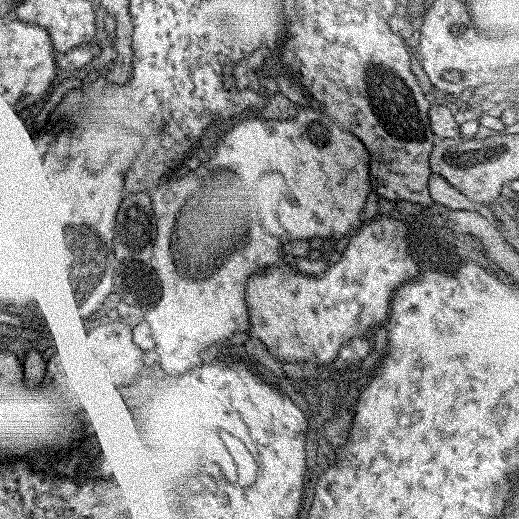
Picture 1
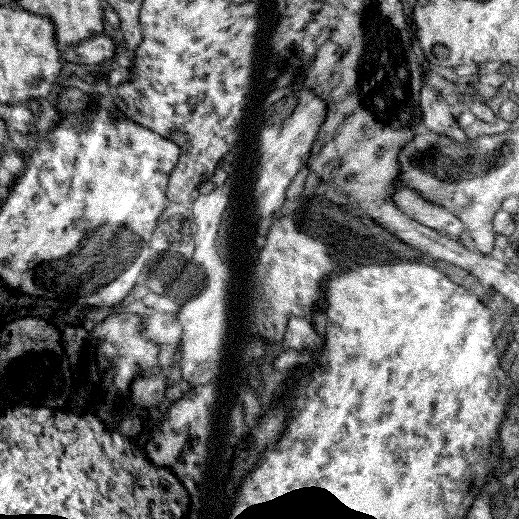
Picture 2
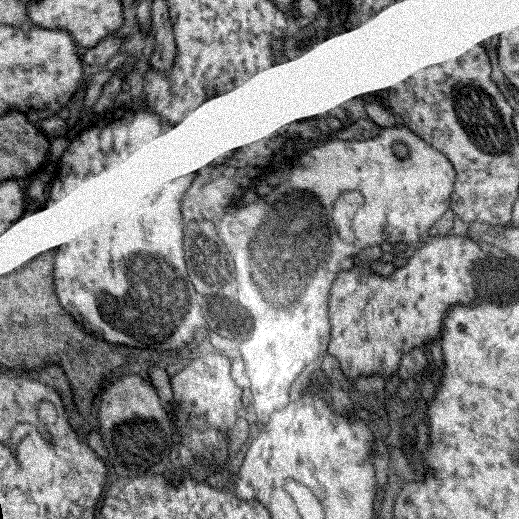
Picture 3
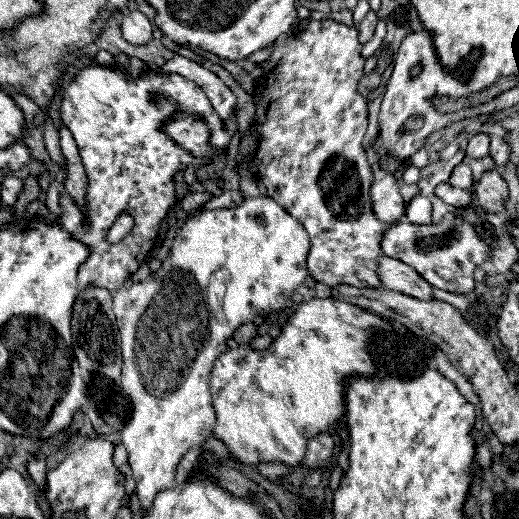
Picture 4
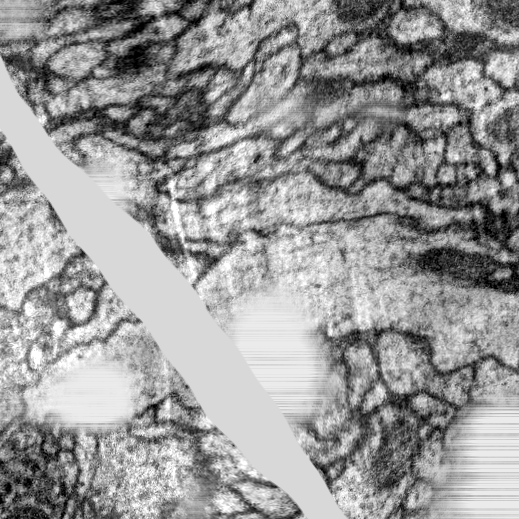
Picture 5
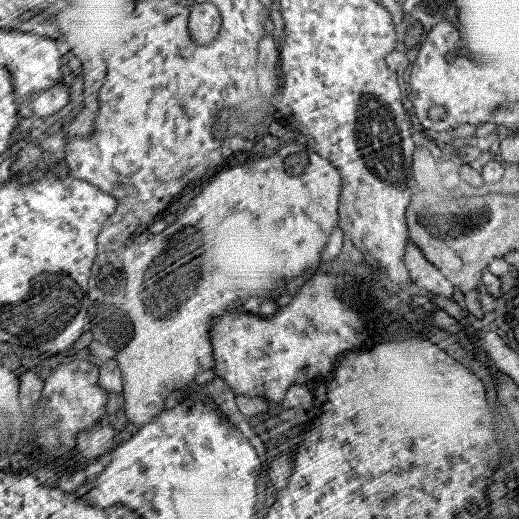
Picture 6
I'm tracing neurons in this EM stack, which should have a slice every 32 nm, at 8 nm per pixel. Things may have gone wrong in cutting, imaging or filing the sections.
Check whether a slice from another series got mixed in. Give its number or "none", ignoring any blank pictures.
5

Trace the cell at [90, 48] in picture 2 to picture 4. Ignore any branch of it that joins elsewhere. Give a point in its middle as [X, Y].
[18, 157]

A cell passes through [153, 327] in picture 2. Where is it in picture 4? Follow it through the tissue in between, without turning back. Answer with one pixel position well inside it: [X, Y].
[121, 457]

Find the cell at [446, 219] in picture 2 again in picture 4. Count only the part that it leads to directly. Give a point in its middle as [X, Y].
[398, 276]

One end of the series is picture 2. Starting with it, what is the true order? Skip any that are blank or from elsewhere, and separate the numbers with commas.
2, 6, 1, 3, 4

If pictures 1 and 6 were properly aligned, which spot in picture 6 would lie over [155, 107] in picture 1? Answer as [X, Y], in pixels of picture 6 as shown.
[127, 169]

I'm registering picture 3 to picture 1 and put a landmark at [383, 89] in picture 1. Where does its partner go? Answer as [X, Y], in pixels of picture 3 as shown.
[469, 102]

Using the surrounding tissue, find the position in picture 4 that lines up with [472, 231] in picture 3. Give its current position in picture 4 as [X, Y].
[339, 294]

